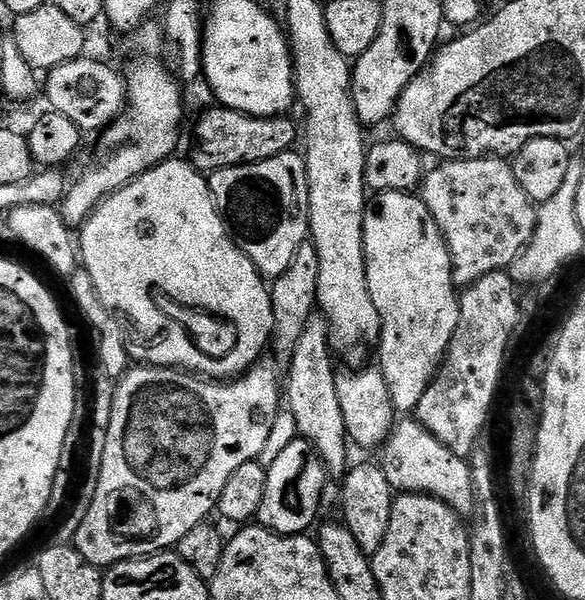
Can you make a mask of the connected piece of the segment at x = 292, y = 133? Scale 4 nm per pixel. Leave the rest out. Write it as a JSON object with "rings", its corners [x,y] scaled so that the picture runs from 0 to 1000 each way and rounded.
{"rings":[[[369,178],[357,182],[344,195],[337,208],[337,237],[330,242],[326,273],[332,282],[356,292],[403,275],[427,275],[456,265],[470,265],[470,258],[484,258],[509,240],[511,215],[494,203],[492,193],[462,198],[458,195],[429,195],[424,188],[410,188],[400,182]]]}

